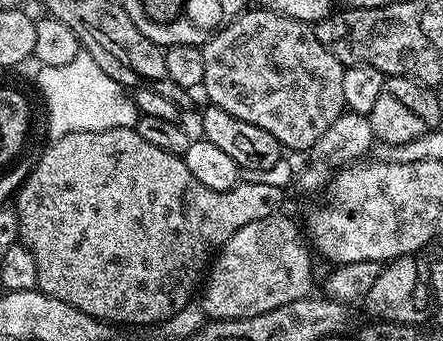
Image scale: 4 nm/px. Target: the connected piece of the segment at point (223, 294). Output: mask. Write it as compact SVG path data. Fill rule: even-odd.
M281 213L269 215L260 221L244 225L244 229L228 237L222 250L215 254L209 264L208 274L200 291L202 311L207 320L260 317L260 313L268 313L268 309L277 309L280 305L290 304L291 301L300 301L311 294L310 286L314 283L314 263L310 260L312 251L304 238L303 228L298 228L296 223L293 218Z

